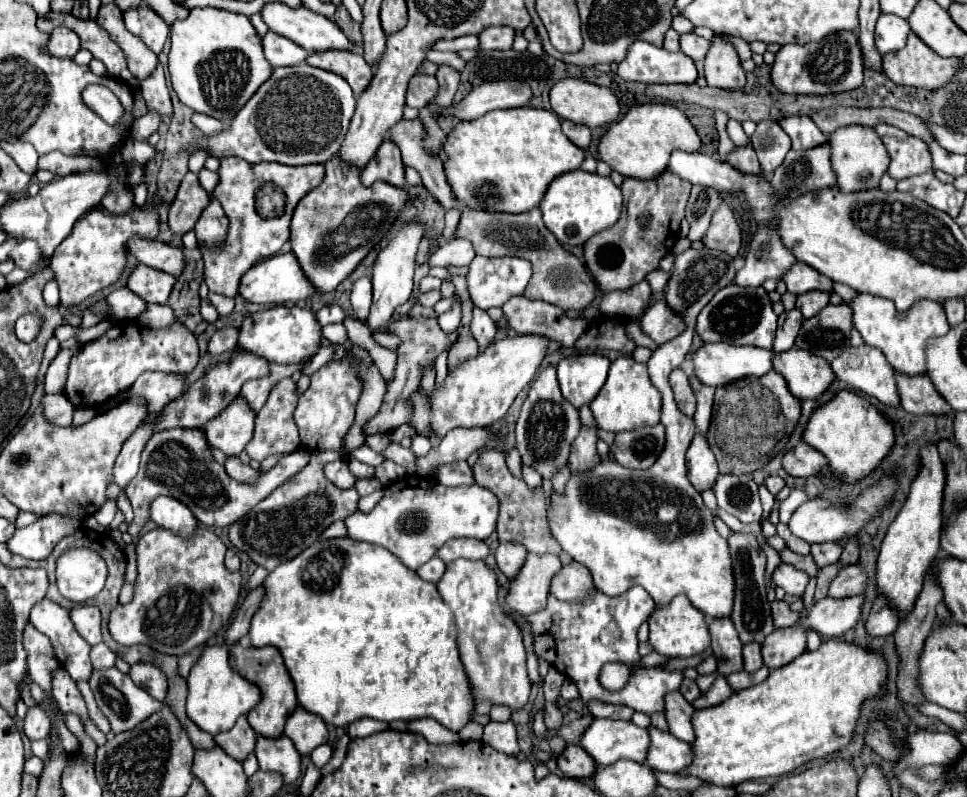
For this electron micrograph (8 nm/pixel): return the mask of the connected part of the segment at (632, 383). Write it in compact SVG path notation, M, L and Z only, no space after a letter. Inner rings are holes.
M618 356L610 366L606 384L602 386L600 394L590 404L590 410L602 430L614 432L614 434L630 432L636 428L660 424L662 394L652 386L646 364L634 362L630 356Z

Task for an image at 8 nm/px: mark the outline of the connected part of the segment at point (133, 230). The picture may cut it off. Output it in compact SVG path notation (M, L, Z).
M140 206L126 214L110 214L102 208L94 208L74 224L70 236L56 248L52 256L52 270L60 288L60 304L72 306L82 304L86 298L94 296L98 290L108 288L118 282L126 270L126 244L134 236L154 240L160 228L160 214L156 206Z

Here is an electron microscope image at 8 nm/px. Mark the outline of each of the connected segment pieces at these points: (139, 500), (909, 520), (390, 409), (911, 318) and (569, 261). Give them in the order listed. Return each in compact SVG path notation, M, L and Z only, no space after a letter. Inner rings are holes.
M172 428L166 432L154 434L146 442L146 448L142 450L140 470L126 488L126 494L134 508L134 520L128 532L134 538L150 520L150 504L158 496L172 496L184 502L186 506L190 506L190 510L202 524L224 528L234 524L234 520L240 520L246 512L250 512L250 508L254 508L260 500L264 500L274 488L278 488L290 476L300 472L310 460L310 452L306 452L306 448L300 448L280 458L270 472L260 472L260 480L254 486L248 486L232 480L216 460L206 462L206 454L212 454L212 452L210 452L206 434L200 428Z
M928 446L920 452L922 456L922 468L916 476L916 480L912 482L910 486L910 494L908 494L908 500L906 504L902 506L900 514L896 516L896 520L890 524L888 532L886 532L886 538L882 542L882 550L880 550L880 556L878 556L878 576L876 576L876 582L878 582L878 592L882 592L884 596L888 596L892 600L892 604L904 614L908 612L912 606L914 606L914 600L918 596L918 592L922 590L922 584L924 584L924 576L934 560L934 556L940 554L940 528L942 528L942 494L944 494L944 466L942 466L942 460L938 456L938 450L936 446Z
M400 318L388 324L388 330L398 334L402 338L402 346L398 348L398 366L396 366L396 376L394 382L388 384L388 392L384 396L384 404L380 408L380 412L366 424L366 432L376 434L376 432L390 432L394 428L398 428L400 424L410 422L410 414L412 414L412 404L410 404L410 396L420 388L420 380L422 374L428 366L434 366L436 358L452 348L454 342L458 342L458 332L450 332L446 334L438 322L434 318Z
M858 294L850 302L850 306L854 310L854 328L862 334L864 342L872 348L882 350L890 366L896 372L906 374L906 376L926 374L928 340L946 336L946 332L950 330L942 304L930 302L930 300L920 300L908 312L898 312L890 300L884 300L872 294Z
M464 208L456 236L468 238L474 244L476 254L520 256L530 260L534 268L532 280L526 288L526 296L530 300L544 300L568 312L590 306L590 302L600 294L600 288L594 276L586 270L586 266L572 252L564 250L564 246L554 238L554 234L548 232L538 208L524 214L492 214Z

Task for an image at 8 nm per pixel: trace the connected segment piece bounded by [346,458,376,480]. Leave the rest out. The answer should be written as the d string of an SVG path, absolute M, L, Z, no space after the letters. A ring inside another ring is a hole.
M346 458L346 462L348 462L348 468L350 468L358 478L368 478L368 480L376 478L376 470L374 470L374 468L370 468L370 466L354 460L354 458Z

